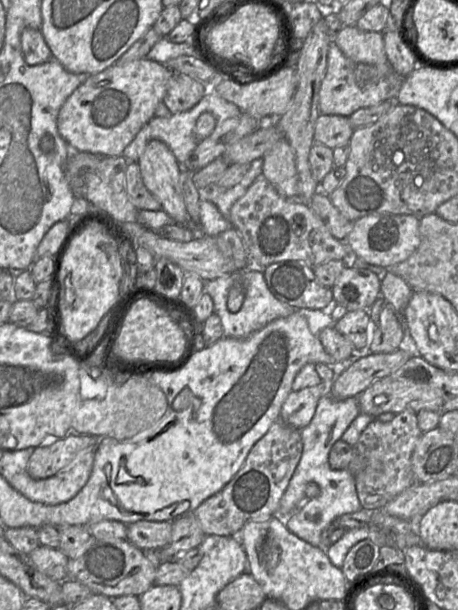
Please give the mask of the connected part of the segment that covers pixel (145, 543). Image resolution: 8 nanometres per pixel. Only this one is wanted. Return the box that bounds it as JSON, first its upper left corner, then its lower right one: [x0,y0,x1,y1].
[127,521,172,552]

